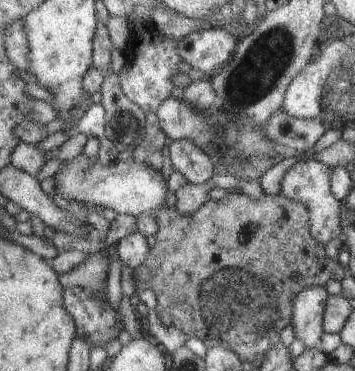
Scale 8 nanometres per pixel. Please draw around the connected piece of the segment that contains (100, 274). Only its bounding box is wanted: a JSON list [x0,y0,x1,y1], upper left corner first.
[60,253,110,293]

